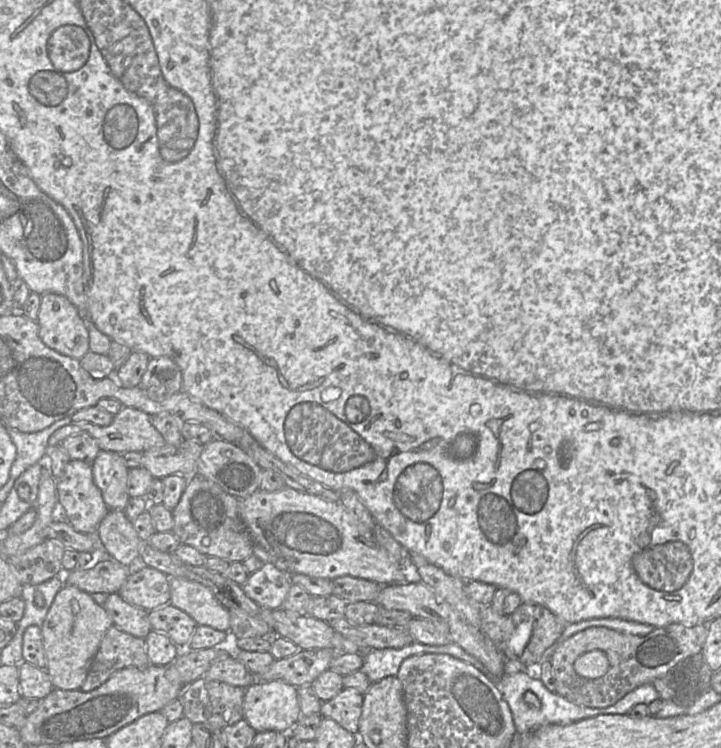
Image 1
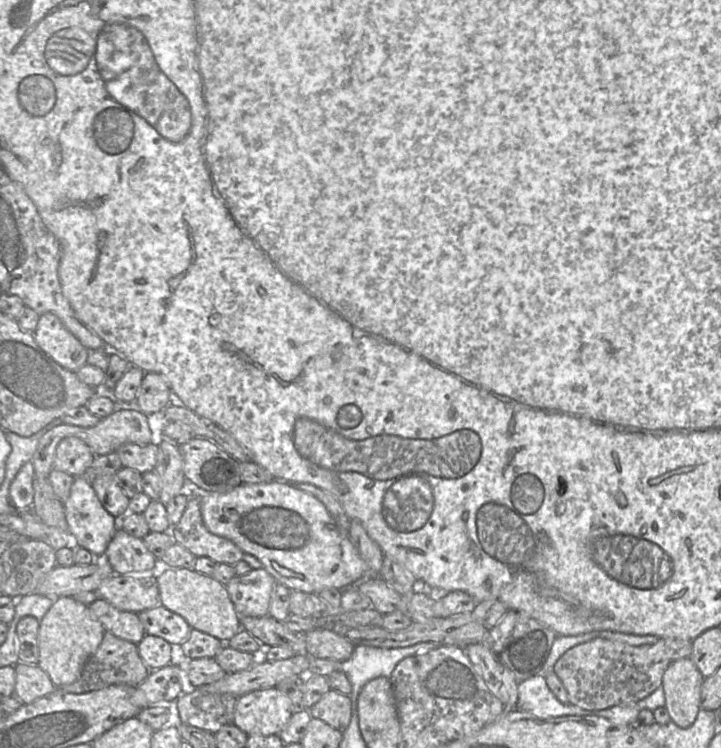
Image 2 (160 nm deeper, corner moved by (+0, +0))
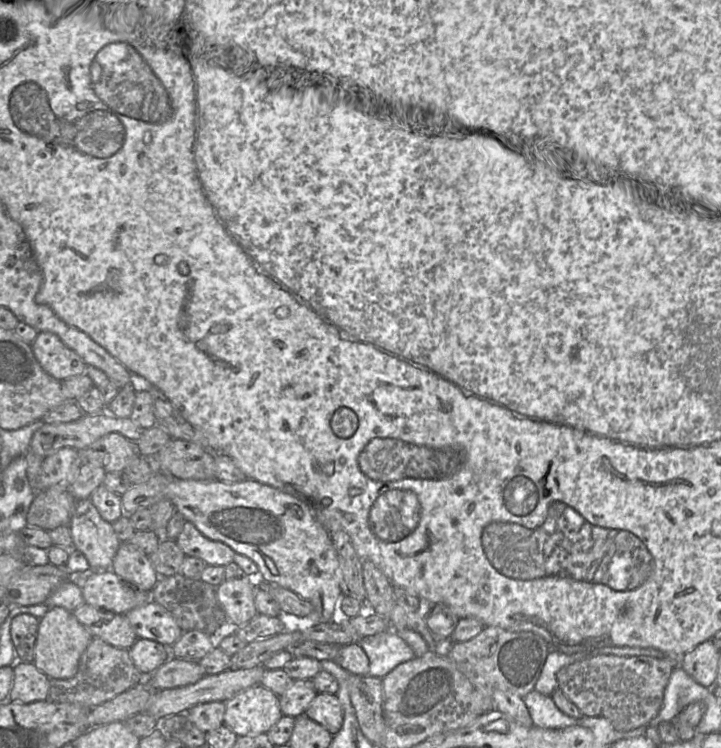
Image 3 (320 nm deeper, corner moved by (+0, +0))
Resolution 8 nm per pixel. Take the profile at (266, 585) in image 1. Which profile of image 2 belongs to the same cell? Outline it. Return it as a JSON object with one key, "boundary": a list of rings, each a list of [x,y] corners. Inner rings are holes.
{"boundary":[[[264,567],[252,569],[247,574],[233,577],[226,591],[240,617],[269,615],[272,589],[276,580]]]}

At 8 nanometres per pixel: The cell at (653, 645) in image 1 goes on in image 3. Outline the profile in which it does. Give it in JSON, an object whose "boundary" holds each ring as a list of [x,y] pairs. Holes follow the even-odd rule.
{"boundary":[[[599,655],[567,665],[557,673],[558,688],[585,716],[607,718],[622,732],[653,720],[662,708],[665,688],[681,656],[654,658]]]}

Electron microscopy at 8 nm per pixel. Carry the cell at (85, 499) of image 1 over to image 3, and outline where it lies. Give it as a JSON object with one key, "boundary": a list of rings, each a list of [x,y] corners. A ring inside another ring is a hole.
{"boundary":[[[89,499],[78,500],[69,524],[73,547],[84,554],[91,570],[111,570],[122,543]]]}

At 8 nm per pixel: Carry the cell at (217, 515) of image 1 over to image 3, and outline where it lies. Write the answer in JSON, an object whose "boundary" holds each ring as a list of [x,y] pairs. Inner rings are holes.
{"boundary":[[[189,521],[185,522],[175,541],[186,556],[200,558],[209,566],[225,567],[236,555],[236,552],[223,542],[205,537]]]}

